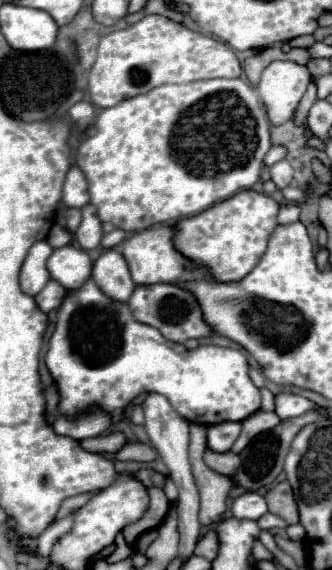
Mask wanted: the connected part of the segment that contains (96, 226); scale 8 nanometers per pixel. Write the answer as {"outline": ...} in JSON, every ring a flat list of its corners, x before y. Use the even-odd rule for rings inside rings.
{"outline":[[86,205,82,209,82,223,80,223,78,231,74,233,78,245,82,249,96,249,96,247,100,247,102,235,104,235,102,233,102,223,96,217,96,207,94,205]]}

